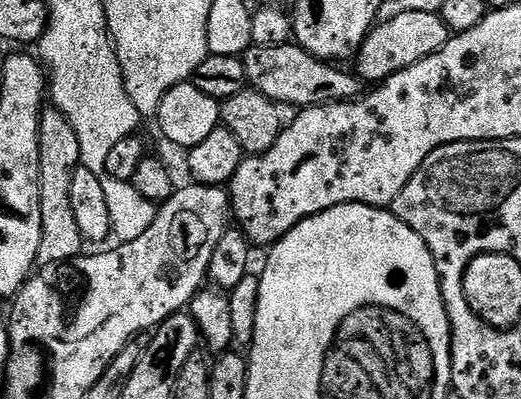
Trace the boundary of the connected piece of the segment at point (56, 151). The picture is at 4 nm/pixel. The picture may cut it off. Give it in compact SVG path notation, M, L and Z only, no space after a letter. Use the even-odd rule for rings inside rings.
M54 106L44 107L41 114L41 166L39 167L39 197L41 198L41 250L38 263L63 264L66 260L74 261L84 251L85 241L81 234L81 226L77 226L77 214L73 214L73 201L69 198L69 190L73 187L73 174L80 167L79 155L81 142L77 142L77 130L58 112Z

